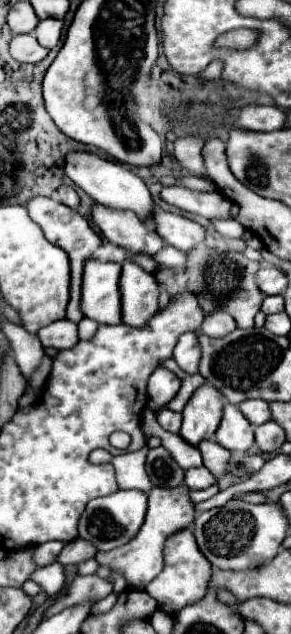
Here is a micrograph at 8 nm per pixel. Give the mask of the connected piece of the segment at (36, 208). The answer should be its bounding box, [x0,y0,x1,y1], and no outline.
[25,196,101,324]

